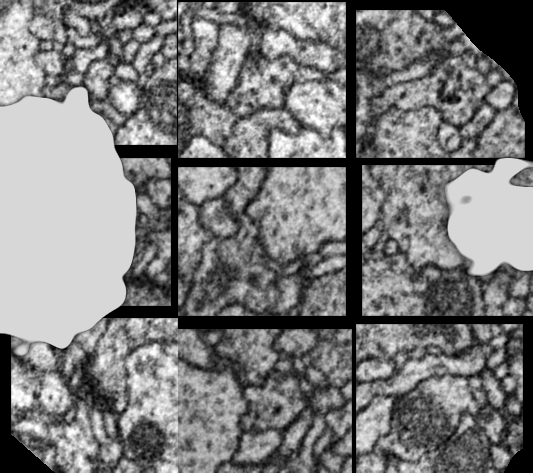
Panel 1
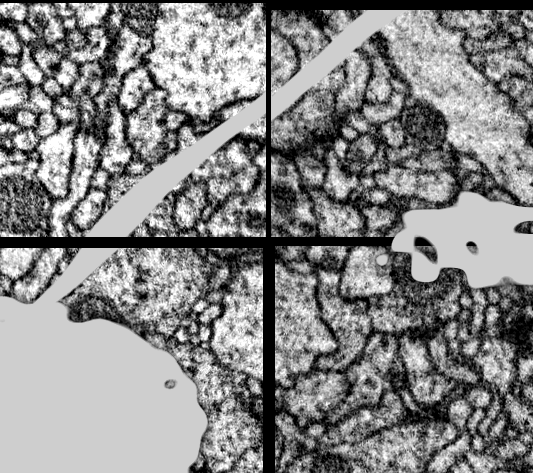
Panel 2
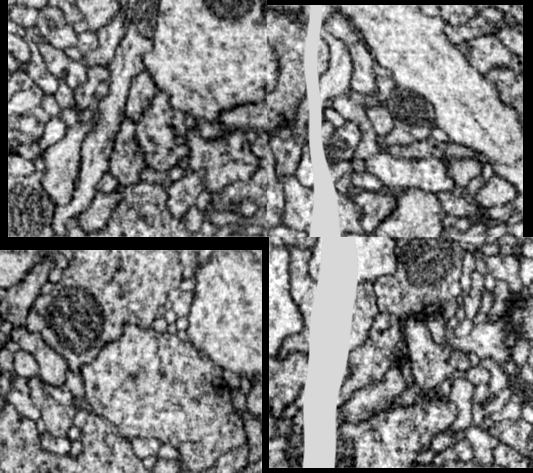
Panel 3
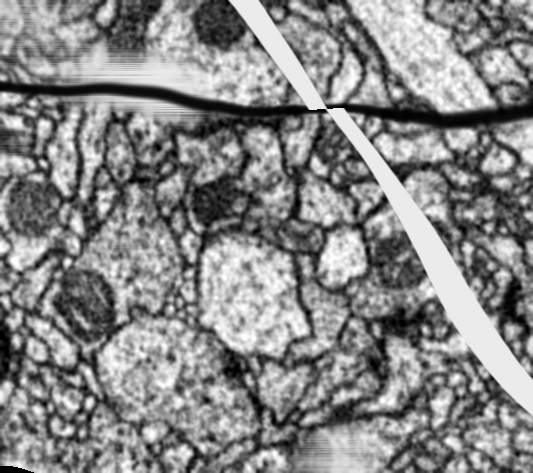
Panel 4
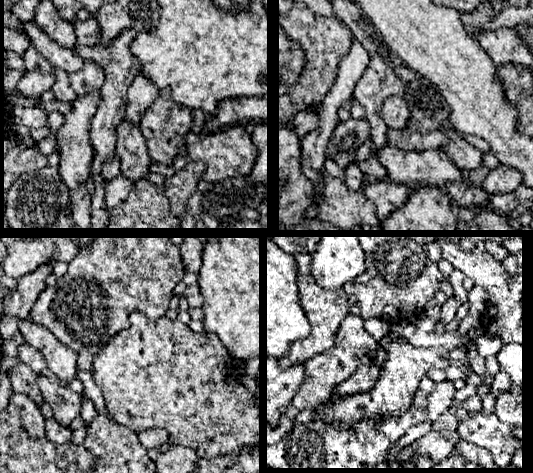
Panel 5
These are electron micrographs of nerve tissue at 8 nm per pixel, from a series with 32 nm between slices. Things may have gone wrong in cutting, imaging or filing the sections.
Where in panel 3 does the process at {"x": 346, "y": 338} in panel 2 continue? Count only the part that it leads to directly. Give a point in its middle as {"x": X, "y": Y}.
{"x": 359, "y": 305}

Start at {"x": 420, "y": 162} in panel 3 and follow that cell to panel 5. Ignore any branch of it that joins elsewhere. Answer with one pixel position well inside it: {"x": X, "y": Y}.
{"x": 420, "y": 167}

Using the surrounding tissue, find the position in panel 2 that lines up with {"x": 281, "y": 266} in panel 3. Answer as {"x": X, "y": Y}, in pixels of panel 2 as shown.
{"x": 311, "y": 291}

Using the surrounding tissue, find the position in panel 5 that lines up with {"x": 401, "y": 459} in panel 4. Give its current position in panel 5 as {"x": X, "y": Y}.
{"x": 398, "y": 454}

